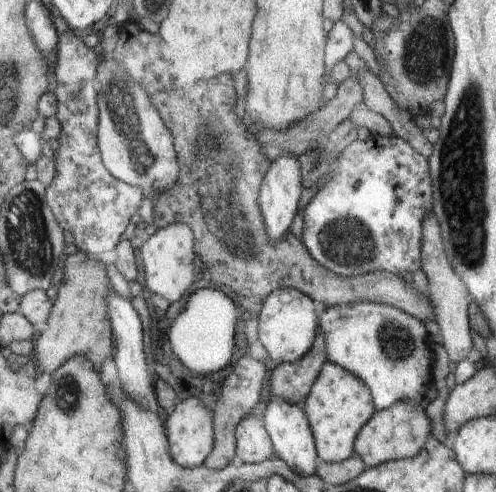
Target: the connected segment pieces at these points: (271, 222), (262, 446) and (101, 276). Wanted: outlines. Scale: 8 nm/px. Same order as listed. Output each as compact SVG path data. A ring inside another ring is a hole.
M282 154L271 163L262 180L258 195L258 204L262 212L262 222L268 232L268 242L274 244L288 234L298 211L298 204L303 190L302 172L298 157L294 154Z
M249 414L242 419L236 427L235 440L236 454L244 463L260 464L275 454L262 417Z
M82 251L65 257L64 277L58 286L58 294L54 300L47 320L48 328L39 332L34 339L34 358L38 360L38 367L45 373L56 372L65 361L73 356L84 356L88 358L98 371L101 370L102 363L110 358L114 352L113 328L109 318L109 296L113 292L113 284L110 283L109 274L104 264L96 261L94 257Z

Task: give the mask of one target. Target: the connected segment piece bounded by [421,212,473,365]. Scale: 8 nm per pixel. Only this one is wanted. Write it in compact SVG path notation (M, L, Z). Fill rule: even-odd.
M430 212L424 218L421 250L421 269L428 279L428 300L434 308L434 322L440 328L442 344L448 353L449 360L452 365L455 365L462 362L464 358L468 358L468 354L472 350L473 342L470 337L468 318L468 306L470 306L472 298L466 284L462 282L462 278L458 278L458 274L454 274L450 260L444 254L444 246L442 246L442 238L440 238L440 226L438 226L434 212Z

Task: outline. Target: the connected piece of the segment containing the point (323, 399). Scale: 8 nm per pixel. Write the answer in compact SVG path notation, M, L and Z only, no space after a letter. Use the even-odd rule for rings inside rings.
M327 360L304 400L304 414L310 422L318 459L339 463L352 458L358 432L375 412L370 392L362 380Z

